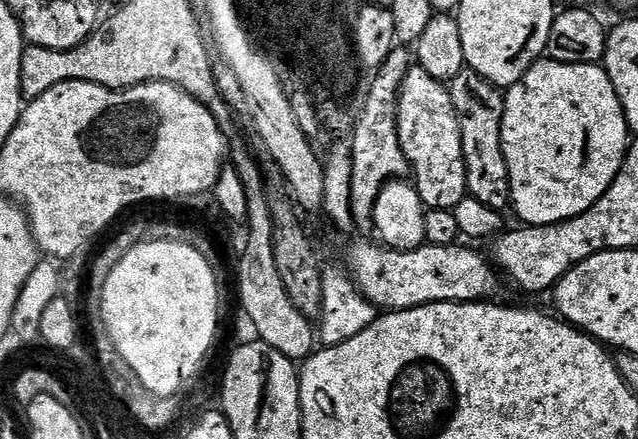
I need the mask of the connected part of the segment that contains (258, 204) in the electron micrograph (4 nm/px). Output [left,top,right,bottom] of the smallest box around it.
[230,145,317,362]

